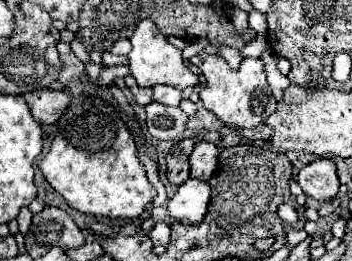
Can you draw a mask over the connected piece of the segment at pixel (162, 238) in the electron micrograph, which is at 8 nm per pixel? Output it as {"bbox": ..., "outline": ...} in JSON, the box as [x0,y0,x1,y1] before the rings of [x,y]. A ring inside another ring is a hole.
{"bbox":[149,223,169,245],"outline":[[[155,223],[155,227],[149,231],[149,239],[153,239],[153,245],[167,245],[169,243],[169,225],[165,223]]]}

